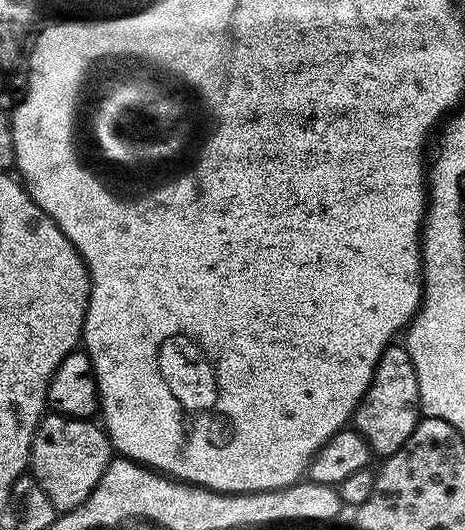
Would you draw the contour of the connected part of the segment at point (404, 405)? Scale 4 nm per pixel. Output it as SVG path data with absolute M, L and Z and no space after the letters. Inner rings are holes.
M391 344L380 356L374 369L374 379L366 394L358 401L352 419L353 429L370 445L375 455L385 456L396 452L412 436L420 417L418 381L412 364L412 356L405 345Z

